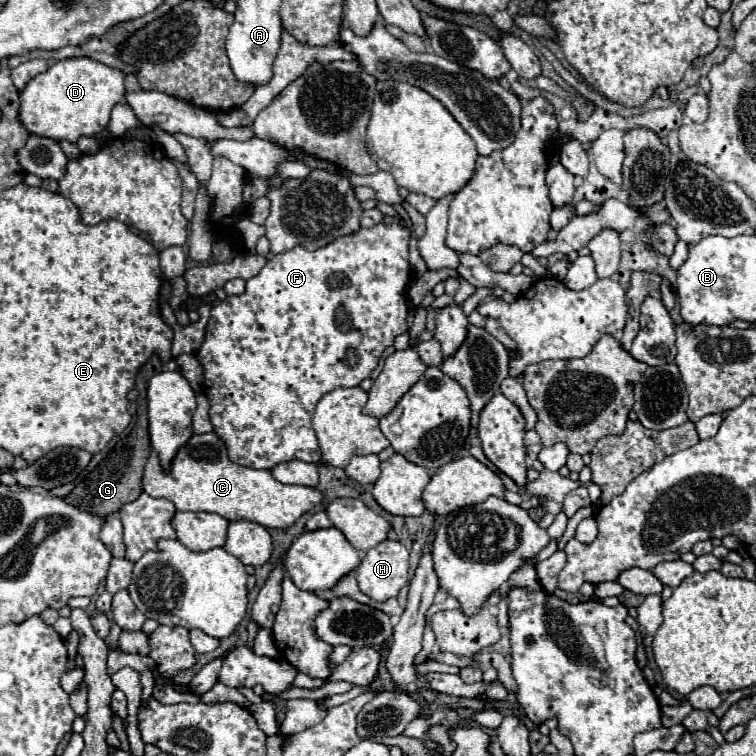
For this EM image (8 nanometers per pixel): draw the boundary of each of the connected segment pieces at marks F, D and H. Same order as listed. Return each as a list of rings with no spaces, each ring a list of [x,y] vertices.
[[[384,218],[382,224],[374,226],[374,228],[362,228],[356,234],[350,234],[346,238],[338,238],[328,246],[322,246],[314,252],[304,250],[302,246],[296,246],[288,252],[276,254],[274,258],[270,258],[266,262],[266,266],[260,270],[260,274],[256,274],[254,278],[246,280],[246,292],[240,296],[226,296],[226,300],[222,300],[218,306],[212,308],[208,326],[206,326],[206,338],[198,350],[198,360],[204,368],[204,394],[210,402],[210,422],[214,426],[214,432],[218,434],[218,438],[226,444],[228,448],[228,458],[240,466],[246,468],[272,468],[280,462],[288,462],[288,460],[302,460],[302,462],[314,462],[318,464],[322,460],[322,452],[312,428],[312,416],[314,416],[314,408],[316,404],[322,400],[324,394],[328,394],[334,388],[340,386],[358,386],[364,378],[368,378],[372,374],[372,370],[378,366],[378,360],[382,356],[382,352],[392,346],[394,338],[402,332],[406,332],[408,324],[406,324],[406,314],[408,314],[408,306],[406,306],[406,286],[412,278],[410,272],[410,264],[408,264],[408,242],[410,242],[410,230],[402,228],[398,224],[398,220],[394,218]]]
[[[68,58],[54,62],[46,72],[34,76],[24,90],[20,92],[20,124],[36,136],[44,136],[56,142],[68,140],[68,142],[78,142],[82,136],[94,136],[102,132],[108,124],[112,108],[122,102],[124,98],[124,72],[110,68],[102,62],[96,62],[92,58]]]
[[[398,540],[380,542],[364,554],[356,580],[358,588],[374,600],[396,596],[408,584],[408,550]]]

